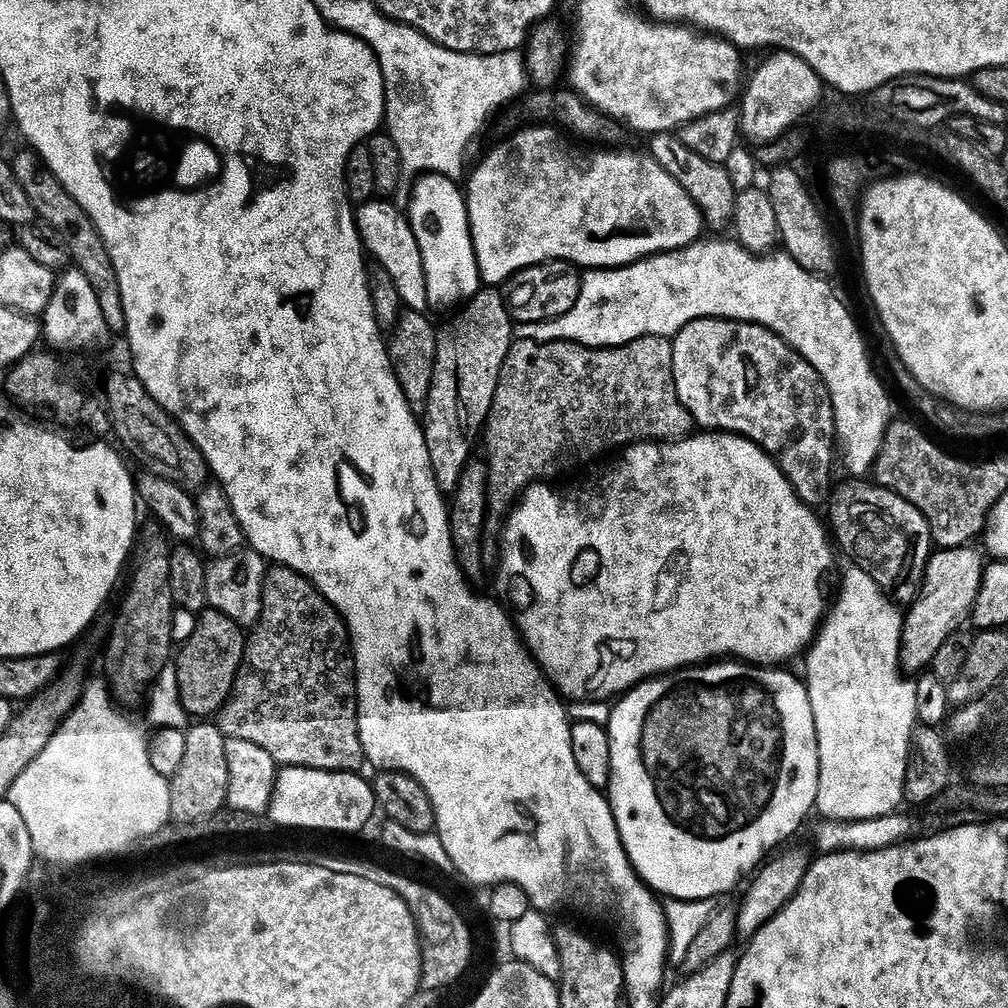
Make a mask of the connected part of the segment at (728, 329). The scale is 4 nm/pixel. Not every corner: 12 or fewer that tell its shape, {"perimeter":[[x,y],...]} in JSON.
{"perimeter":[[695,319],[670,344],[684,409],[716,410],[720,380],[784,376],[761,324]]}

